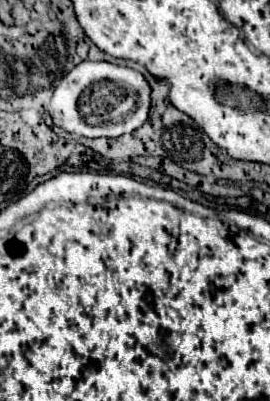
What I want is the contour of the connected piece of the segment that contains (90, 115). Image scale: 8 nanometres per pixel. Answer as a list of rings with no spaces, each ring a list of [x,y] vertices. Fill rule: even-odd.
[[[83,61],[61,79],[47,111],[63,131],[95,139],[121,137],[139,129],[149,119],[149,105],[151,89],[139,71],[105,61]]]

